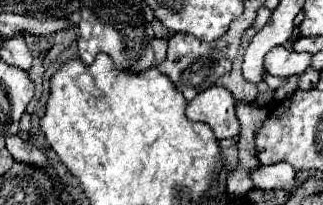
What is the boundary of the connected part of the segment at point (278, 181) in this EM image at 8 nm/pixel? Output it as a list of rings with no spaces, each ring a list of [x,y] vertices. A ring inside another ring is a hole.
[[[284,163],[260,165],[250,171],[250,179],[258,189],[298,189],[298,185],[294,185],[296,171]]]

